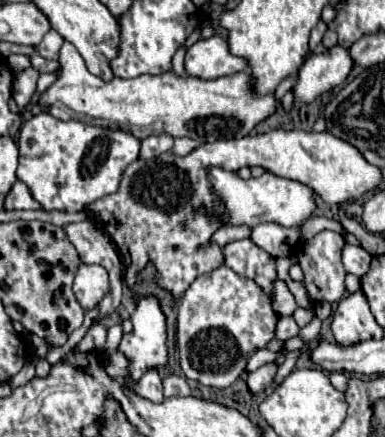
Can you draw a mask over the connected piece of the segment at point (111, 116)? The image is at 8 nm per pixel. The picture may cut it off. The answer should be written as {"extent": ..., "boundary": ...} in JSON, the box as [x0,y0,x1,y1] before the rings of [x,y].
{"extent":[39,42,281,142],"boundary":[[[71,42],[63,44],[59,64],[61,76],[39,100],[39,104],[47,106],[51,116],[59,120],[81,120],[111,130],[125,130],[141,140],[153,134],[171,134],[175,138],[189,136],[199,142],[215,142],[229,138],[229,132],[231,138],[243,138],[259,122],[281,108],[281,102],[273,92],[267,96],[259,96],[255,92],[255,78],[249,70],[213,80],[193,76],[179,78],[173,72],[165,72],[159,76],[143,74],[133,80],[113,78],[111,82],[103,82],[87,70],[85,60]]]}

